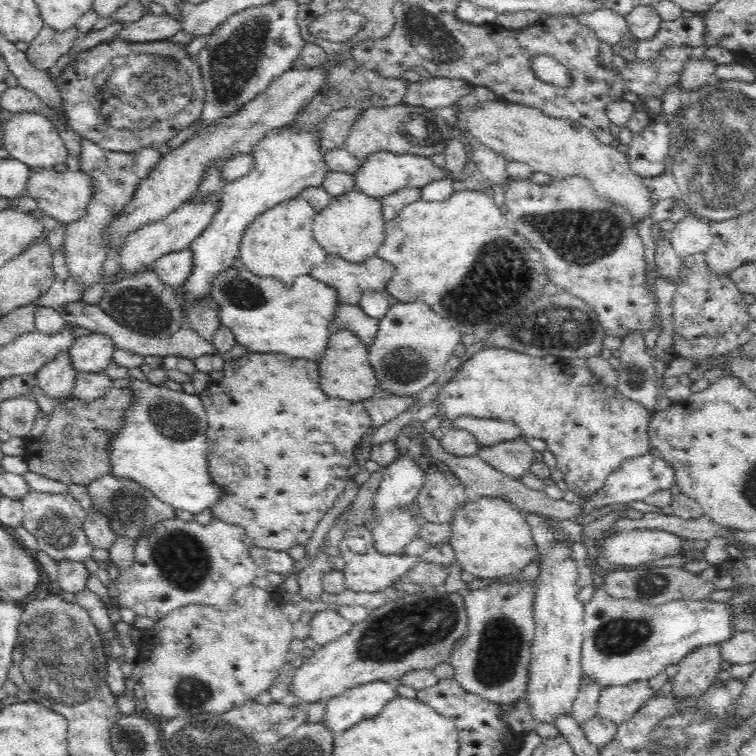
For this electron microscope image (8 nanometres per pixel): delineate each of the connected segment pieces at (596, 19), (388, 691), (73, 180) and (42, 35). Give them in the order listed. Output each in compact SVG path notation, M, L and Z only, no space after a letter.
M611 8L578 13L574 17L580 24L593 30L601 41L611 45L620 43L620 47L624 48L636 40L625 17L618 15Z
M374 681L345 690L342 694L327 700L326 716L322 723L332 734L341 733L363 720L376 716L390 702L398 697L397 681Z
M30 168L30 178L26 184L26 191L28 196L35 198L37 208L40 208L44 215L55 218L59 223L67 224L86 214L86 208L90 204L94 189L92 189L92 177L82 169L56 172L53 168Z
M44 26L38 36L30 42L27 59L37 68L50 70L77 40L79 30L76 27L66 29L62 33L54 32L54 29Z

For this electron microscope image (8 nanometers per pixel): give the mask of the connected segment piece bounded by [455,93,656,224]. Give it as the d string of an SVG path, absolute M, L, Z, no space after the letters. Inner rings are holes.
M470 93L462 96L458 102L459 120L457 125L462 131L468 132L474 139L478 140L484 146L492 149L500 155L504 155L506 162L516 161L524 162L532 168L533 172L544 172L549 174L554 181L568 178L568 176L582 176L588 179L598 193L598 196L605 198L614 204L621 204L630 216L634 216L634 222L642 222L650 213L654 214L656 203L652 201L652 191L647 180L632 169L626 158L624 148L617 144L604 144L591 132L589 128L569 118L554 118L546 116L541 110L521 104L505 102L502 99L488 100L488 102L478 102L476 97Z

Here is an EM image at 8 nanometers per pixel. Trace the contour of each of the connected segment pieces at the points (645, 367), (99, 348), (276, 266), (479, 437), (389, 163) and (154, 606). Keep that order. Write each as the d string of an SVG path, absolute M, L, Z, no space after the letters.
M630 332L630 334L623 338L620 351L620 366L618 368L619 380L618 391L626 399L630 399L646 408L650 413L650 420L657 412L654 406L657 403L659 387L656 384L655 368L652 366L653 358L648 354L645 346L644 336L642 332Z
M90 333L75 340L69 349L76 373L102 373L113 362L116 346L108 334Z
M300 196L262 212L242 236L239 257L244 267L262 278L278 278L288 287L297 276L310 275L312 268L326 262L327 256L313 235L316 214L314 207Z
M464 416L452 420L450 426L458 430L465 430L475 436L479 449L500 444L504 440L517 439L521 435L516 423L492 418Z
M382 151L370 154L362 162L358 172L354 174L354 184L358 191L374 198L381 198L400 190L400 188L406 188L406 186L421 189L430 182L444 178L452 178L452 172L434 165L430 157L414 156L410 153L396 155L392 152Z
M178 517L162 520L160 524L156 524L156 528L152 528L150 534L136 540L134 564L128 570L120 569L117 580L109 585L110 600L119 612L125 608L133 611L136 616L148 617L155 621L188 604L226 609L238 588L251 586L253 580L263 574L247 551L243 536L242 526L218 519L214 519L209 525L200 525L195 520L184 521Z

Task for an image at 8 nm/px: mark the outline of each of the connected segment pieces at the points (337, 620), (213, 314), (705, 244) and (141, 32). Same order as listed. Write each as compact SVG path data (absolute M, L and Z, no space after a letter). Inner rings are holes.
M335 611L316 612L309 625L309 637L315 640L320 647L338 640L353 627L350 621L342 618Z
M204 298L204 300L194 300L190 304L183 302L181 305L184 305L183 311L188 313L191 330L205 340L212 341L221 325L218 317L218 303L214 299Z
M692 214L676 222L671 235L671 245L682 260L692 254L705 254L713 243L709 223Z
M146 13L136 22L124 24L124 28L112 39L124 39L131 43L152 42L172 38L182 30L180 19L165 14Z

